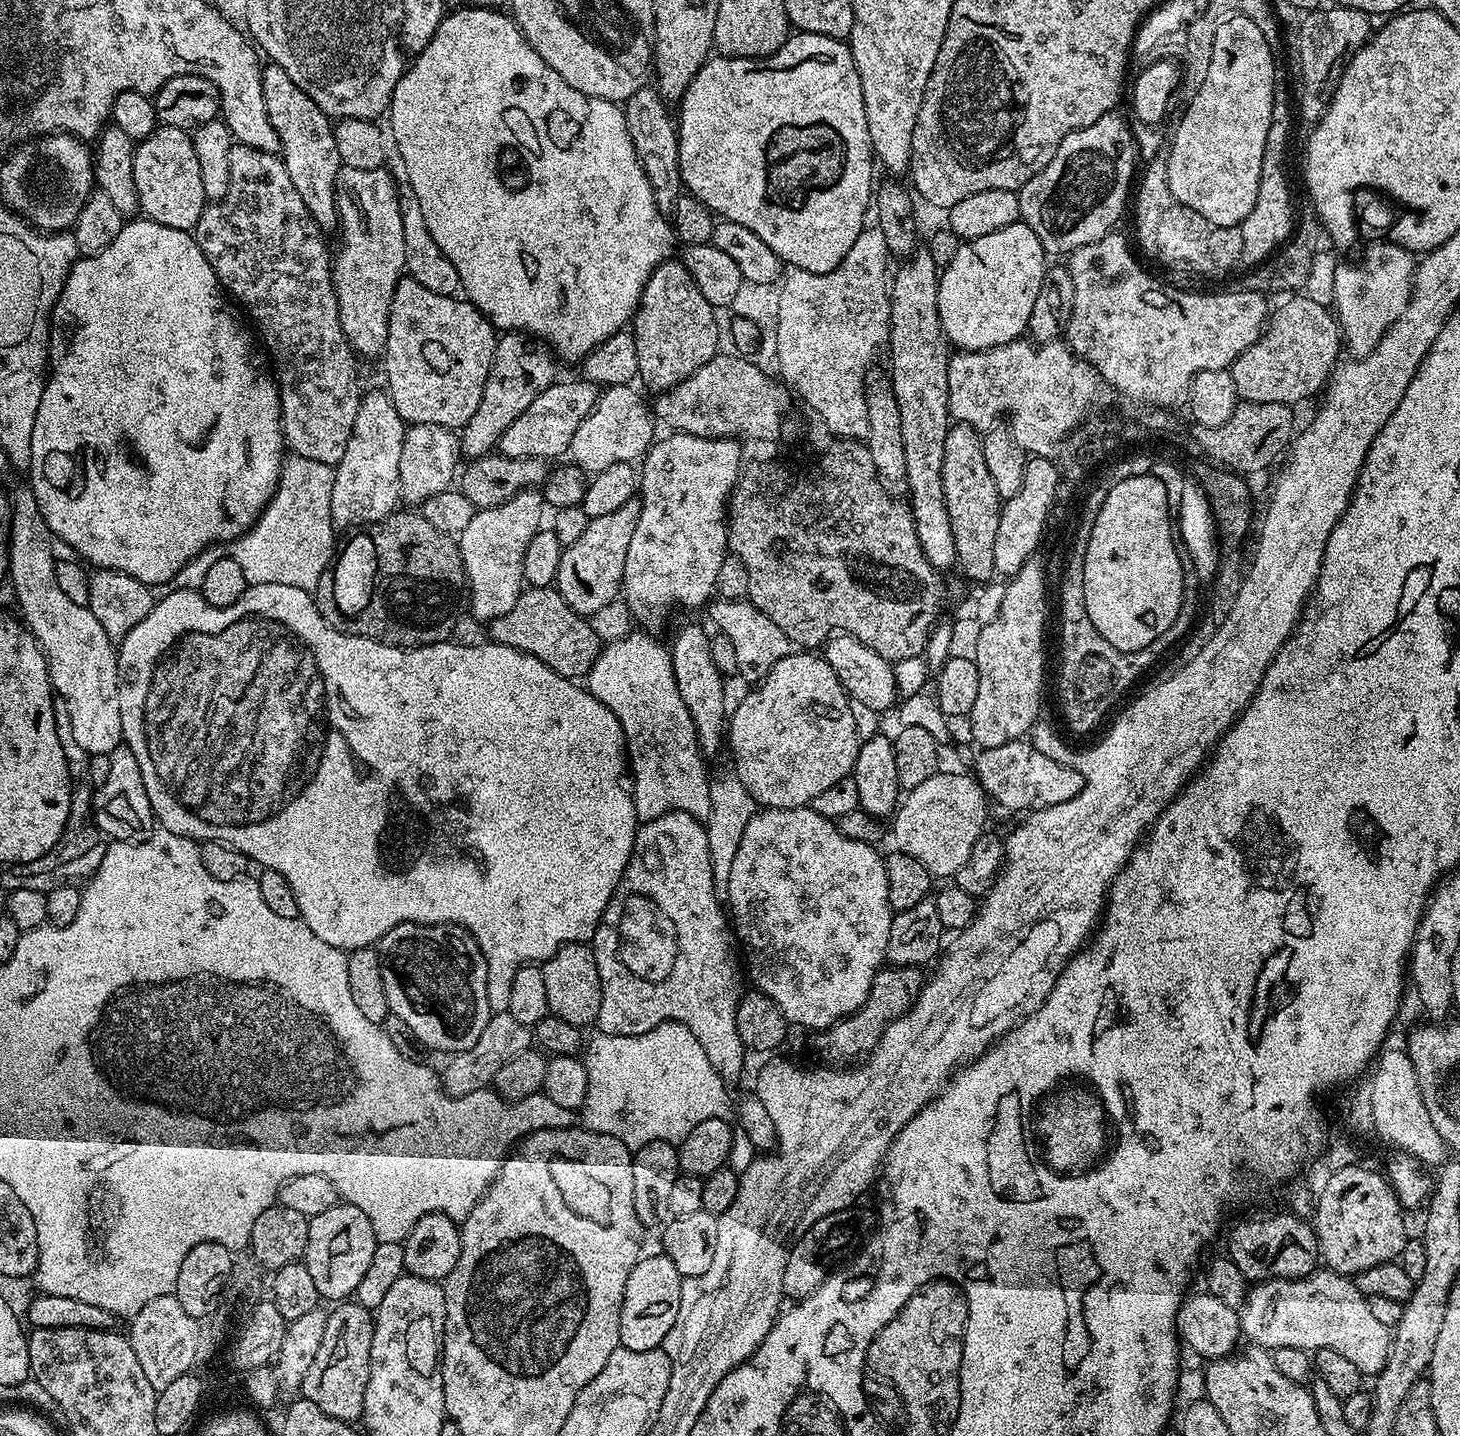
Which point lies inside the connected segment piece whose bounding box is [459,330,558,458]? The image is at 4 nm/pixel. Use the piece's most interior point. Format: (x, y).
(523, 365)

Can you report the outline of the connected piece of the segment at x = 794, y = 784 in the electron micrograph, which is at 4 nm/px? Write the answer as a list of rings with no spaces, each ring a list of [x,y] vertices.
[[[808,650],[793,651],[783,656],[753,688],[756,689],[749,696],[742,697],[733,712],[731,709],[726,724],[726,748],[732,751],[734,774],[742,786],[750,790],[757,805],[803,808],[811,805],[812,800],[834,782],[853,775],[862,743],[862,736],[856,733],[856,716],[852,713],[854,704],[823,655]]]

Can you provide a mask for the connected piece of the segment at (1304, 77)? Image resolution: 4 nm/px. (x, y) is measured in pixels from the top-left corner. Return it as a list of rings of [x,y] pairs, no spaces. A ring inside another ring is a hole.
[[[1333,6],[1312,10],[1301,19],[1298,29],[1300,35],[1300,93],[1295,93],[1294,104],[1299,109],[1298,116],[1309,122],[1315,122],[1324,115],[1328,104],[1332,101],[1334,72],[1331,68],[1339,69],[1342,61],[1349,54],[1368,43],[1374,31],[1373,21],[1368,13],[1353,8]],[[1341,59],[1341,60],[1340,60]],[[1300,108],[1304,108],[1300,112]]]

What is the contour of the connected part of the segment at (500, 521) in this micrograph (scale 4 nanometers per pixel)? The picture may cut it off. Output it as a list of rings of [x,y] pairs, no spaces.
[[[529,490],[519,492],[514,498],[502,502],[493,508],[481,508],[470,518],[470,526],[462,530],[458,537],[460,553],[464,569],[468,575],[468,590],[470,593],[470,612],[473,612],[483,622],[490,622],[494,618],[502,618],[510,614],[514,602],[518,602],[524,582],[524,559],[526,558],[526,546],[534,538],[536,532],[541,531],[540,515],[546,512],[544,497],[539,491]]]

